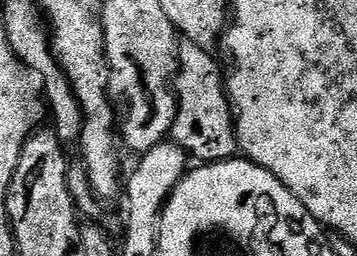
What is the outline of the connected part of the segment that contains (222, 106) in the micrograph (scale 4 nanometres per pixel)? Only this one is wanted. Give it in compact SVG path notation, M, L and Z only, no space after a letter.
M184 40L178 48L178 67L174 72L176 110L170 140L196 162L231 160L238 152L236 124L232 118L232 103L228 101L226 76L223 71L220 73L212 55L209 49Z

